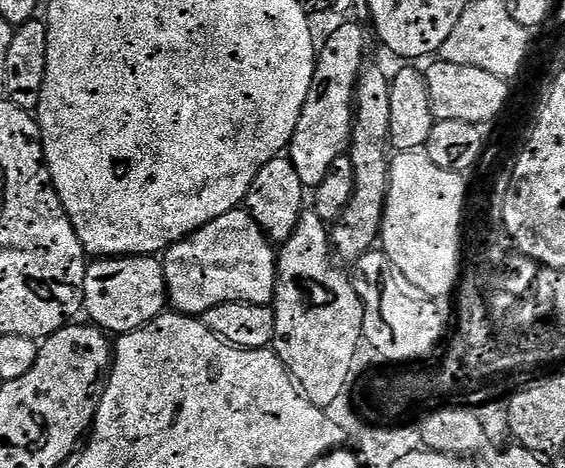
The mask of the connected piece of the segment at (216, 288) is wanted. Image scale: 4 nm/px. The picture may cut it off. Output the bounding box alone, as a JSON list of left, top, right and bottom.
[163,207,277,315]

